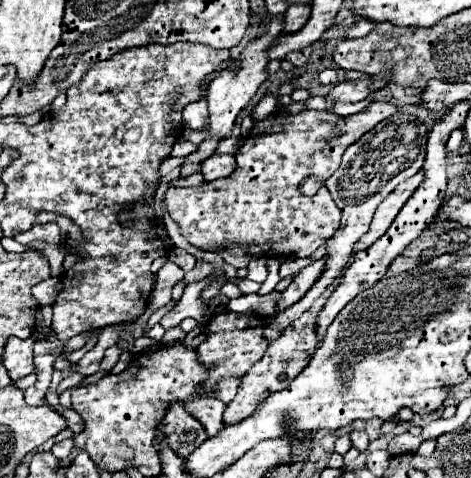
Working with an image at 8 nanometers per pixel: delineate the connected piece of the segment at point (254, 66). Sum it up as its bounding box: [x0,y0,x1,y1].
[202,16,282,138]

